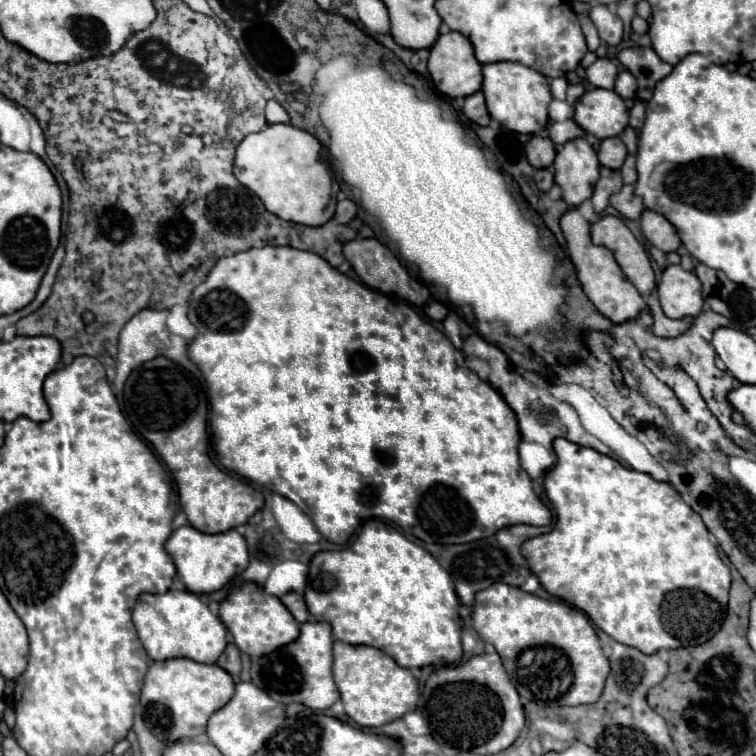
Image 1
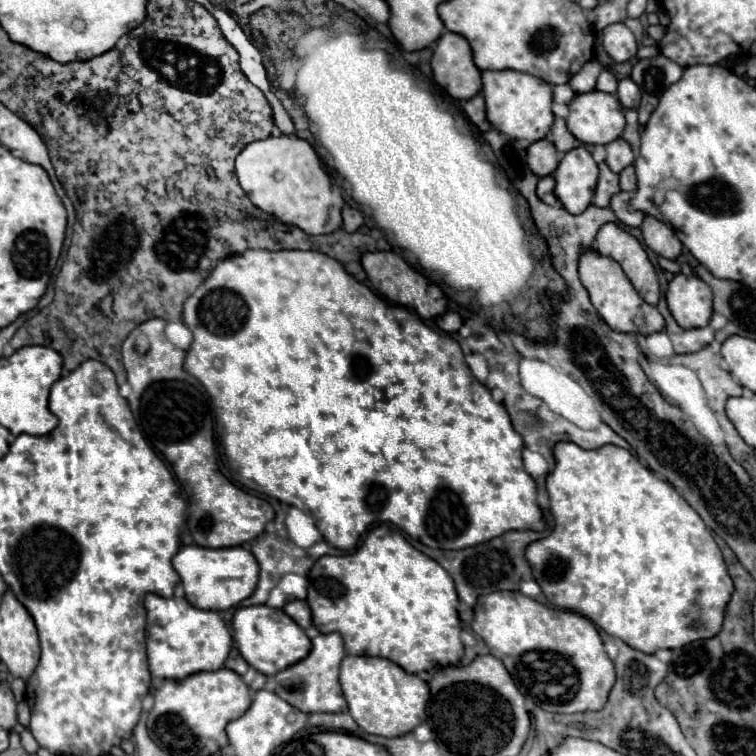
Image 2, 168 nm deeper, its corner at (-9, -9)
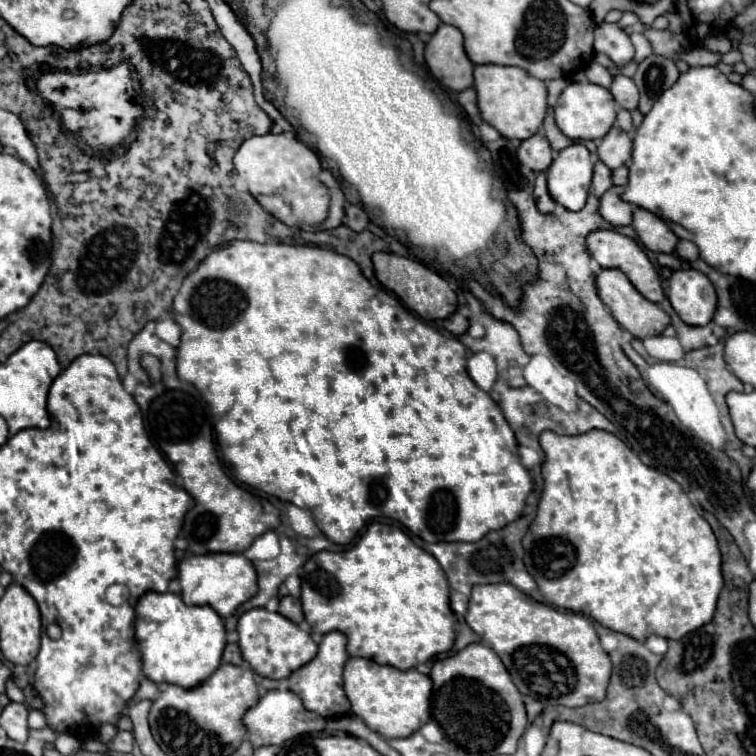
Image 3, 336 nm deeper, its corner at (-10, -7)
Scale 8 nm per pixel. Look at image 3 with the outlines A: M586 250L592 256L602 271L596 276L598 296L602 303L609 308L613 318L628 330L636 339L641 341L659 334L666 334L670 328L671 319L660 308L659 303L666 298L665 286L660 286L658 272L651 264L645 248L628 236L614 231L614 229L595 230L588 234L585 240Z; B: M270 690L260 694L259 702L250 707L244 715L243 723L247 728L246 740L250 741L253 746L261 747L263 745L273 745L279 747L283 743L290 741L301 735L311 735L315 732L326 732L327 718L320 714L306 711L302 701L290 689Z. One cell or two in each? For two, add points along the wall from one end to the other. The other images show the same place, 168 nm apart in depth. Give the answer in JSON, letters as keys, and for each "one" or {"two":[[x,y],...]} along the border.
{"A":{"two":[[602,269],[604,267],[619,269],[647,299],[658,303]]},"B":"one"}

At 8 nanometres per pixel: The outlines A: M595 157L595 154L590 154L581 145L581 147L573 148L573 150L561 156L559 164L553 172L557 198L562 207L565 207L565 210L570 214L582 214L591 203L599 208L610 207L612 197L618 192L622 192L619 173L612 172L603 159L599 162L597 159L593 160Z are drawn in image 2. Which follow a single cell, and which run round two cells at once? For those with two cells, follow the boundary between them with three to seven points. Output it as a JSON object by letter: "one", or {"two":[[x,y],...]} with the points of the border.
{"A":{"two":[[598,162],[598,180],[592,202]]}}

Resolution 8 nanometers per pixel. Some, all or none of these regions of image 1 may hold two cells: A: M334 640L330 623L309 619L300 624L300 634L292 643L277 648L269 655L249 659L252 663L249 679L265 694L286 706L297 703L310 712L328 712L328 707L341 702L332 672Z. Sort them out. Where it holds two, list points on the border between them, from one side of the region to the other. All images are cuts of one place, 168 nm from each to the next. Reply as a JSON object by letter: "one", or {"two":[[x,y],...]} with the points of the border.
{"A":"one"}

